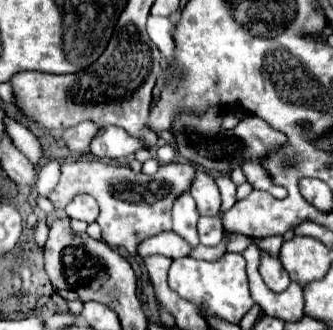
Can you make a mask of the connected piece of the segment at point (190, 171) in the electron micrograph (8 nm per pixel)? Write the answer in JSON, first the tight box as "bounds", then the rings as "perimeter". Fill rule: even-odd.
{"bounds":[49,161,195,257],"perimeter":[[[75,161],[61,165],[59,185],[49,199],[59,211],[63,211],[79,193],[95,197],[101,209],[97,223],[101,225],[103,241],[113,247],[125,247],[133,257],[137,257],[137,247],[141,241],[171,229],[171,207],[191,189],[195,173],[195,167],[189,163],[167,163],[161,165],[155,175],[143,175],[133,173],[127,165],[115,167],[101,161]]]}

